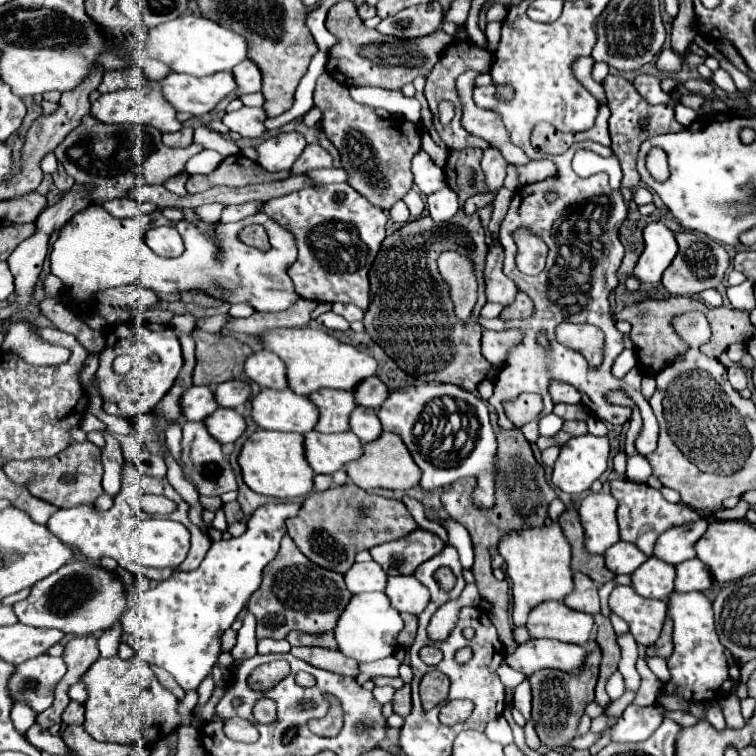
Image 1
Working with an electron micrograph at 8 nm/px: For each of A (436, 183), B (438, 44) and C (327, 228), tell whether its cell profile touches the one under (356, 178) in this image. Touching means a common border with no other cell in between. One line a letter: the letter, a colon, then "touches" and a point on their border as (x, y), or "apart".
A: touches (411, 169)
B: touches (336, 80)
C: touches (365, 197)

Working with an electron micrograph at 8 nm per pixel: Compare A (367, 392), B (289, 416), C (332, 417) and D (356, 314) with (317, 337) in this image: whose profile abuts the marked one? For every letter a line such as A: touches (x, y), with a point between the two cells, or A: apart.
A: touches (363, 380)
B: touches (297, 393)
C: touches (331, 388)
D: apart

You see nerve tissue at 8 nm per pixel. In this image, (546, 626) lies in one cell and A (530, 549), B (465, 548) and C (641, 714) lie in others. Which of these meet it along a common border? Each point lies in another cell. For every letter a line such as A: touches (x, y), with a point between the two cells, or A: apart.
A: touches (539, 604)
B: apart
C: apart

